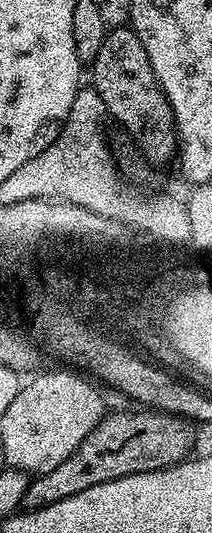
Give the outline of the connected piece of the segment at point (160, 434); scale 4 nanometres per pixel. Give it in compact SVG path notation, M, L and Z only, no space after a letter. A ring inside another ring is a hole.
M112 411L103 416L68 459L49 473L41 473L29 480L24 489L23 508L41 509L58 503L58 499L70 499L70 495L78 495L78 491L86 491L86 487L98 483L155 469L169 469L193 452L196 443L193 422L172 413L136 412L140 413Z

